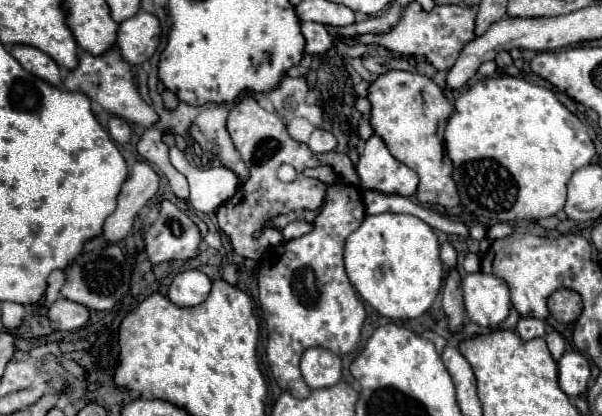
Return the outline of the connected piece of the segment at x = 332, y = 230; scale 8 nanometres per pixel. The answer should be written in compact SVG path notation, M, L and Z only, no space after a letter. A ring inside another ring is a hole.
M330 166L310 168L304 174L330 184L326 202L314 220L314 230L274 246L272 252L266 252L258 260L256 268L260 308L268 328L268 362L278 386L296 398L306 398L310 394L298 368L302 352L310 346L320 346L334 354L350 354L360 344L360 330L366 320L364 304L356 296L342 262L346 238L366 216L362 192L356 186L338 184Z

